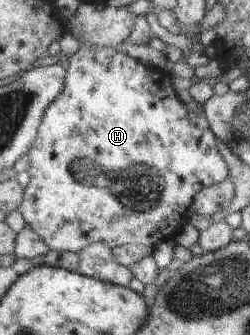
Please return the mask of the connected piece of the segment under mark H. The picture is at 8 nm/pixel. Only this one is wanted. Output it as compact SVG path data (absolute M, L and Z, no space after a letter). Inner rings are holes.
M82 42L79 50L68 57L68 63L65 65L67 74L64 89L48 106L39 129L39 137L29 151L30 165L27 172L30 181L25 189L25 200L18 209L26 225L30 226L51 250L63 254L78 254L79 251L86 250L90 244L98 242L105 242L112 249L126 244L142 244L154 249L160 242L175 240L190 221L189 211L195 195L204 188L222 183L229 178L229 165L219 149L220 138L208 126L200 127L195 121L188 123L190 111L174 91L174 76L166 70L146 67L134 57L122 54L115 48L93 46L90 42Z

